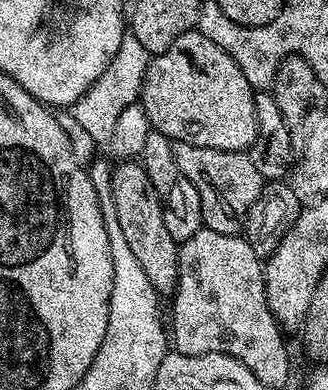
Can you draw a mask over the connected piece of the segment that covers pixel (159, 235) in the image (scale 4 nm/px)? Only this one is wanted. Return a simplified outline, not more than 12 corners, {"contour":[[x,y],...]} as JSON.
{"contour":[[137,160],[111,175],[116,219],[148,283],[178,286],[179,242]]}

